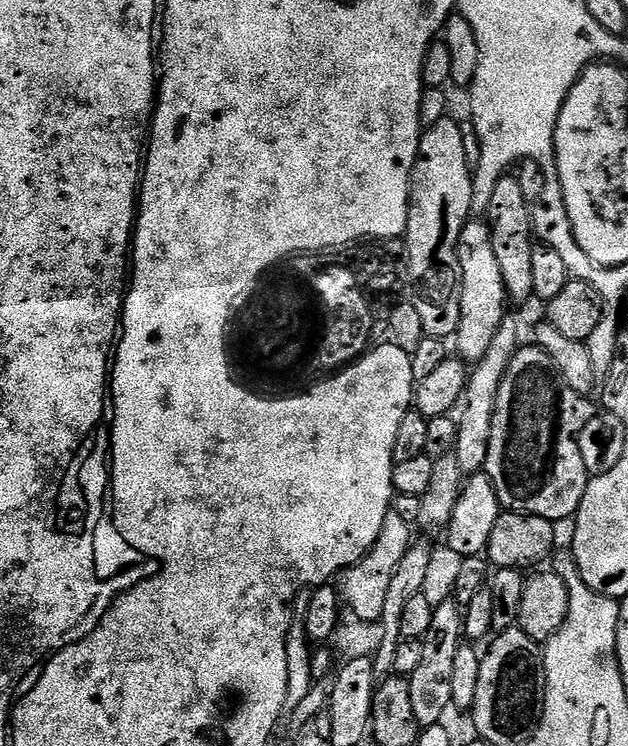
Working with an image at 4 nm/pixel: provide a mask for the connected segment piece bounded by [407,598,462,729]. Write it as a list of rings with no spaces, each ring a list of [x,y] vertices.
[[[455,599],[434,607],[434,622],[430,622],[430,630],[426,630],[423,641],[422,662],[418,670],[407,677],[410,702],[414,705],[414,716],[421,729],[438,724],[445,707],[452,704],[454,654],[458,654],[458,646],[462,643],[462,612]]]

